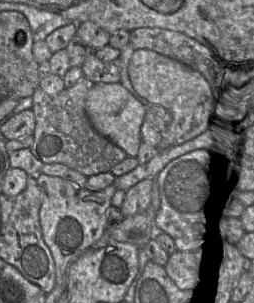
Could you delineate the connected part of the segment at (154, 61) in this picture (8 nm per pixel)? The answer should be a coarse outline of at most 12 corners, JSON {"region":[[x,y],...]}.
{"region":[[152,50],[132,55],[131,85],[172,114],[158,151],[214,128],[197,72]]}

